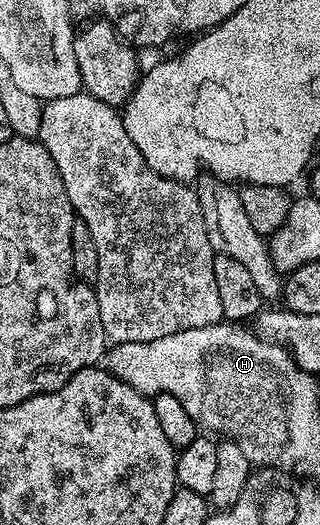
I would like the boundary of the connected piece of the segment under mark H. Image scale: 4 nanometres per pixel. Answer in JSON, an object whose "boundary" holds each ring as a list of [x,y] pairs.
{"boundary":[[[224,319],[218,325],[193,327],[189,331],[165,335],[165,339],[112,344],[105,354],[105,368],[117,379],[129,383],[129,387],[152,399],[158,393],[173,395],[173,399],[178,399],[181,407],[189,411],[196,426],[203,428],[204,425],[212,429],[207,430],[212,434],[220,433],[220,438],[236,441],[251,460],[252,466],[268,465],[274,471],[279,471],[286,462],[281,453],[283,445],[291,445],[291,461],[299,457],[299,453],[295,453],[295,425],[299,425],[299,417],[291,417],[291,401],[295,401],[295,393],[291,393],[291,389],[279,381],[279,373],[283,373],[283,369],[275,365],[275,357],[267,357],[267,349],[271,349],[274,343],[259,337],[246,324]]]}

